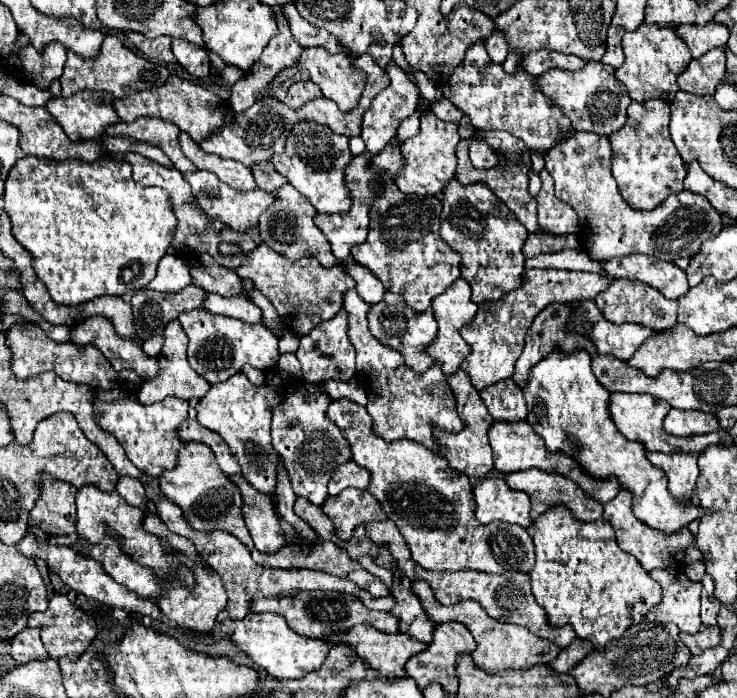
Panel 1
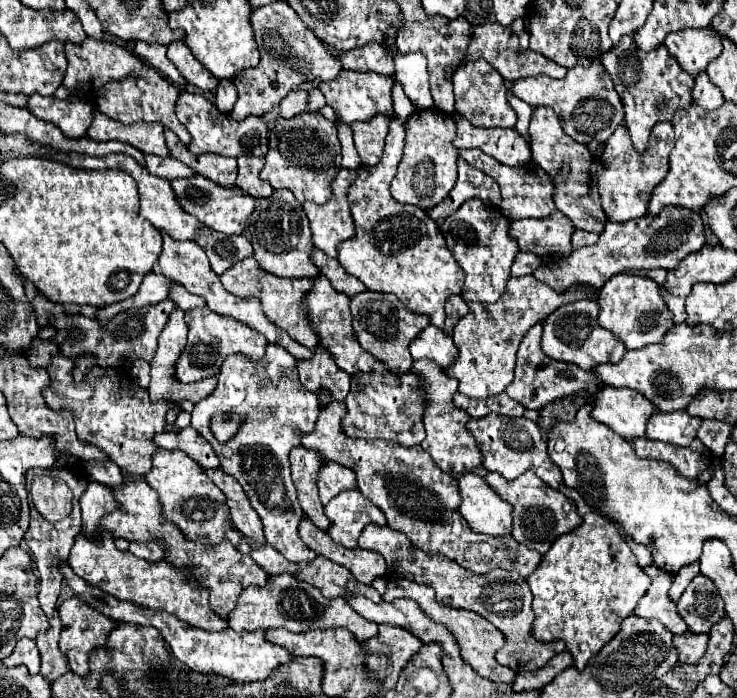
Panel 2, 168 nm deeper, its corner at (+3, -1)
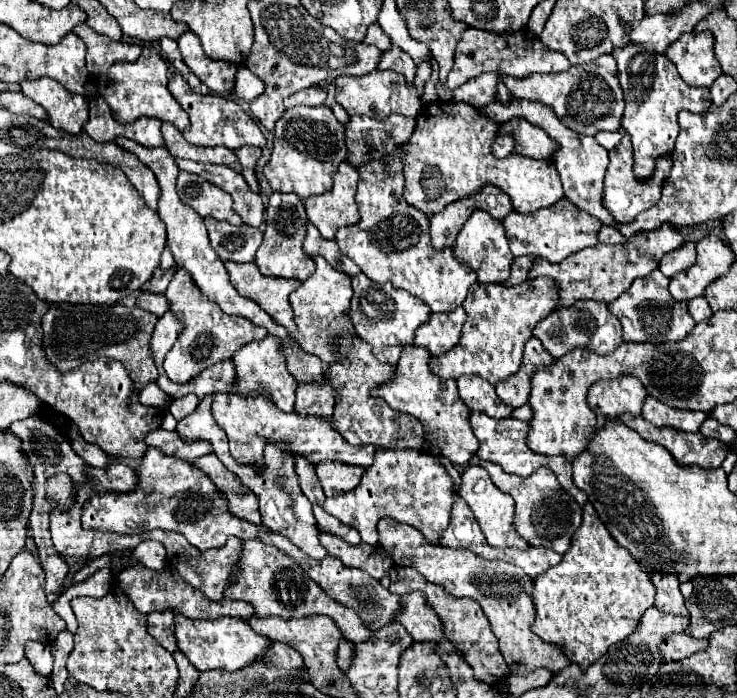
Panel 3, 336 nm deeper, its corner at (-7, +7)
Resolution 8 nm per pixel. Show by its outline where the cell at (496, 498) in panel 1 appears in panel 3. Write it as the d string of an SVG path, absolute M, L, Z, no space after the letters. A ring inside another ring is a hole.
M467 466L461 474L461 484L457 488L457 494L469 504L469 508L473 510L485 538L489 546L497 546L497 548L519 548L519 550L527 550L529 544L517 536L515 528L513 528L513 512L515 512L515 504L513 498L509 494L499 492L493 482L489 480L489 474L485 468L481 466Z

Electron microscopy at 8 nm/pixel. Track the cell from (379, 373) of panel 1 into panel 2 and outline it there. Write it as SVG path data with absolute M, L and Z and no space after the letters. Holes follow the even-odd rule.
M317 276L313 290L305 296L305 308L309 312L311 326L319 334L319 342L323 342L333 352L337 366L341 370L349 372L351 376L369 374L369 370L377 364L377 360L373 360L373 356L369 352L361 350L361 344L357 342L357 338L353 334L353 326L351 326L353 318L351 318L351 312L349 312L349 304L351 304L351 298L347 294L333 290L331 282L325 276Z

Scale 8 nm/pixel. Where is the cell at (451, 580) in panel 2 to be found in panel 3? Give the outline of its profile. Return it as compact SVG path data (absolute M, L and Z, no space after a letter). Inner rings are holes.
M391 518L379 520L379 536L381 536L381 546L391 554L393 562L399 566L409 566L415 568L423 578L429 582L443 586L447 594L455 598L473 598L479 602L483 608L485 616L489 618L491 630L495 632L499 640L499 650L501 656L505 658L507 666L511 668L523 668L523 670L537 670L537 668L547 668L553 674L569 666L569 660L565 654L553 644L541 642L539 636L531 632L531 622L535 620L535 608L533 608L533 582L523 570L513 568L511 564L507 566L505 562L499 560L485 560L479 558L477 554L471 554L471 550L453 550L453 548L443 548L443 546L433 546L425 540L419 530L413 530L407 524L395 522Z

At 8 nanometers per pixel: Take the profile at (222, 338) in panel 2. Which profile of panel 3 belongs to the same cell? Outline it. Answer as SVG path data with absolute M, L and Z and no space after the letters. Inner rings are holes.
M183 268L175 272L165 292L165 298L169 302L169 310L175 314L175 318L183 326L181 334L177 336L177 342L167 352L165 362L163 362L167 376L177 384L187 384L193 376L197 376L207 366L221 360L229 360L241 346L255 340L263 340L267 336L267 330L263 330L261 326L255 326L253 322L247 322L247 318L227 316L223 310L219 310L219 306L215 306L215 302L211 302L195 286L191 274L187 274L187 270Z

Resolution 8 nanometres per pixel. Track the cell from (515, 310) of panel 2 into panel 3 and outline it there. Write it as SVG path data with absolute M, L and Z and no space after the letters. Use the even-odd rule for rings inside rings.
M549 278L525 280L513 288L475 282L463 302L467 320L463 324L461 340L451 350L431 358L431 372L439 378L453 380L465 374L477 374L491 384L515 374L521 366L523 346L531 338L531 330L539 320L551 314L557 298L557 288L553 282L549 282Z

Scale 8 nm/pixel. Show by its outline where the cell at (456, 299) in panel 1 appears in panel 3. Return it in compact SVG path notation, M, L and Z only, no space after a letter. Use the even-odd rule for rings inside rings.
M463 308L443 314L431 312L431 318L423 326L419 326L419 330L415 330L413 344L427 348L433 356L439 356L459 342L463 322L465 322Z

